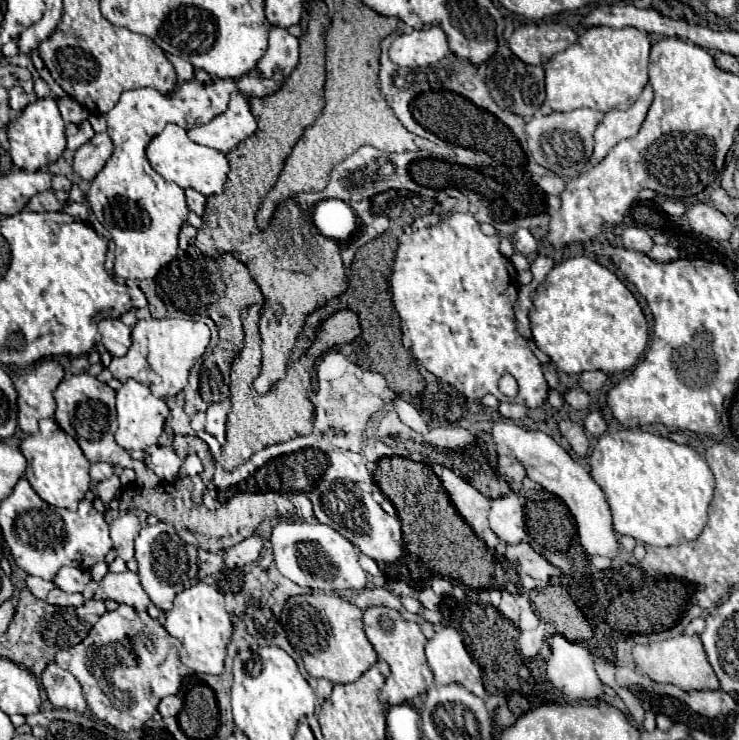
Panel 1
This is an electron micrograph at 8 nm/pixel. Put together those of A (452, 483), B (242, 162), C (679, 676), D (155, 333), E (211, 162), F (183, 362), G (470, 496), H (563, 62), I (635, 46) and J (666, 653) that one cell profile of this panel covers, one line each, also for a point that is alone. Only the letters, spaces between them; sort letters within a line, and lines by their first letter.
A G
B
C J
D F
E
H I

